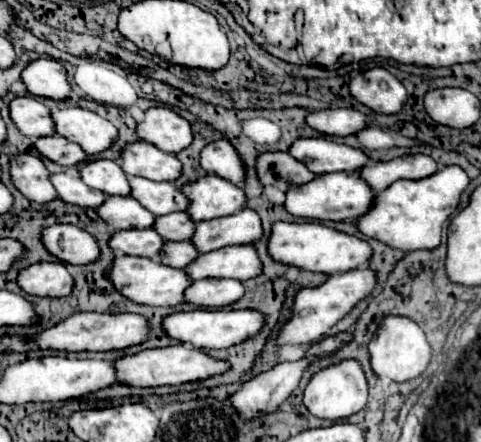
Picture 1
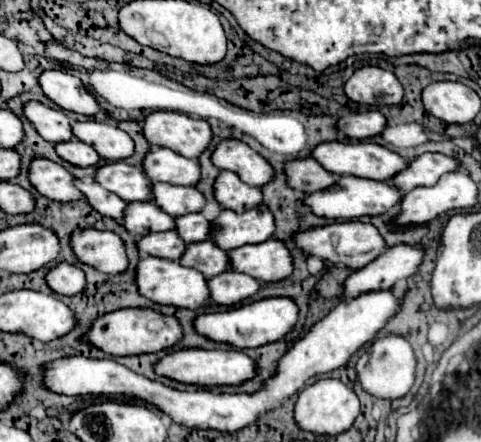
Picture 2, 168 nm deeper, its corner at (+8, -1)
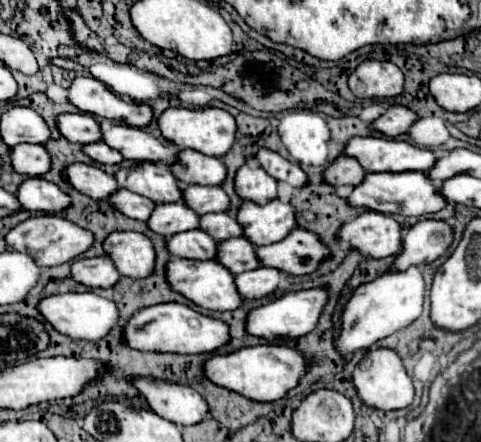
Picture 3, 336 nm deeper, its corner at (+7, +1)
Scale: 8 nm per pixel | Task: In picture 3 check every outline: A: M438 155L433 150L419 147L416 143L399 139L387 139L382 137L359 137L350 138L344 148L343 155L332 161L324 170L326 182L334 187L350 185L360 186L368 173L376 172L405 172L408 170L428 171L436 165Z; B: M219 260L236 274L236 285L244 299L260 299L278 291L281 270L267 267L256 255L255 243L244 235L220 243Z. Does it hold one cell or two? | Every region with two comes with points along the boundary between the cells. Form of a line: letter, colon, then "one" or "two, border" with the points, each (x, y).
A: two, border (343, 155), (348, 154), (354, 157), (368, 172)
B: two, border (262, 263), (259, 267), (242, 271), (236, 275)

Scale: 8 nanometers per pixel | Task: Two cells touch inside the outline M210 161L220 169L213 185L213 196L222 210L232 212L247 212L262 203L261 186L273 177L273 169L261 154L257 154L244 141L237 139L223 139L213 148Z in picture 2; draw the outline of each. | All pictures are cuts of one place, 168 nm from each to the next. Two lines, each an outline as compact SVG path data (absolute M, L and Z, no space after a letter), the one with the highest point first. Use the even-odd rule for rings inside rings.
M223 139L218 142L210 161L221 171L234 172L248 186L264 186L273 177L269 162L241 140Z
M228 170L218 174L213 185L213 196L222 210L236 213L247 212L262 203L260 187L248 186L238 175Z

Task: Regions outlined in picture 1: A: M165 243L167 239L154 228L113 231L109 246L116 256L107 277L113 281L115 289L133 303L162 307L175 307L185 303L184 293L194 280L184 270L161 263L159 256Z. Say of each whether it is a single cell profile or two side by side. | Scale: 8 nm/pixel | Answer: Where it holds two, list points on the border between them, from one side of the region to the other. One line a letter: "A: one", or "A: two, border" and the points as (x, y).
A: two, border (116, 255), (122, 253), (158, 259)

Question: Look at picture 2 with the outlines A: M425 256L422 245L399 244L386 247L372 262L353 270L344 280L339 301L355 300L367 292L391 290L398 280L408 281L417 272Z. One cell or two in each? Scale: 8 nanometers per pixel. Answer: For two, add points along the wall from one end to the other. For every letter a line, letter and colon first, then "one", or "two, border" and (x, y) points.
A: one

